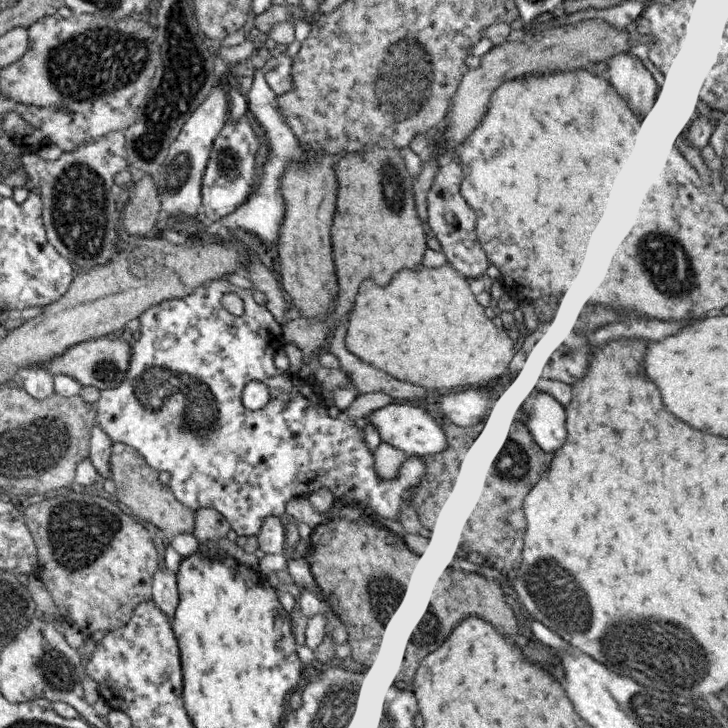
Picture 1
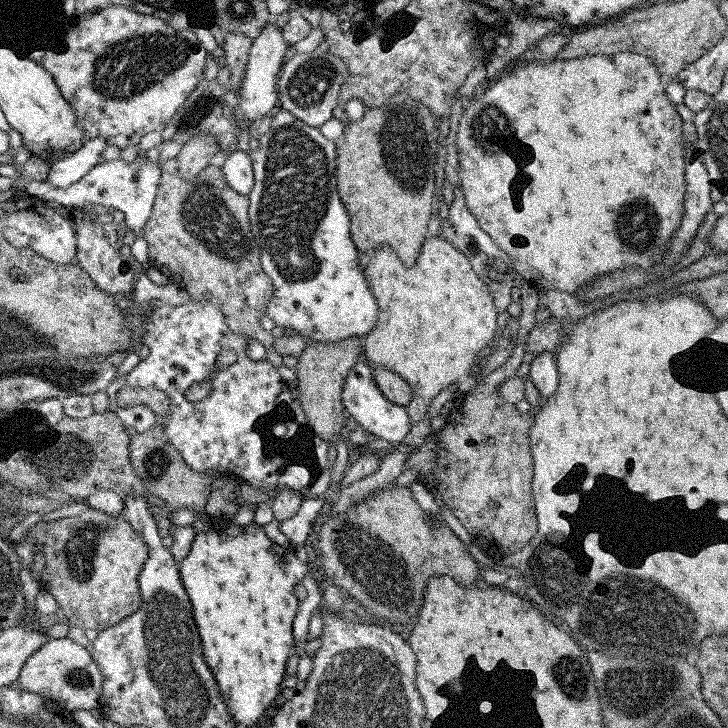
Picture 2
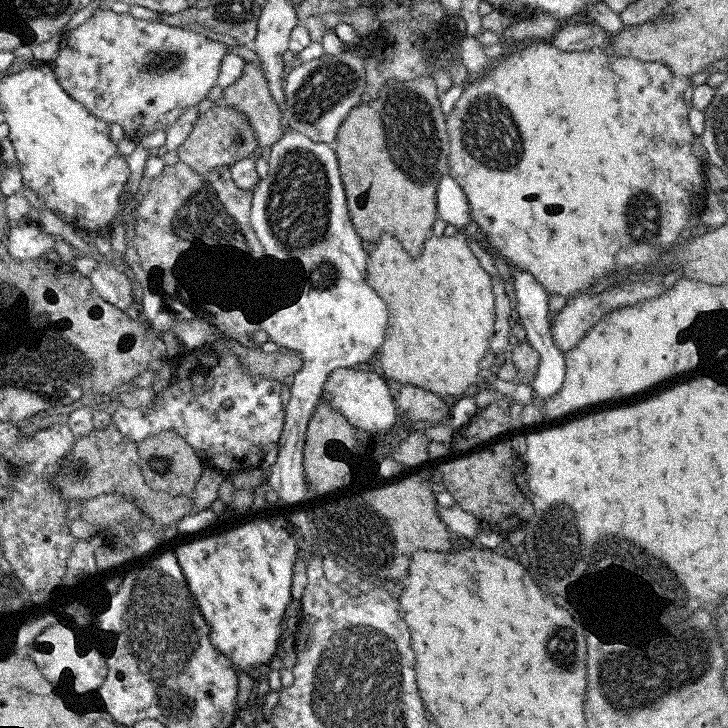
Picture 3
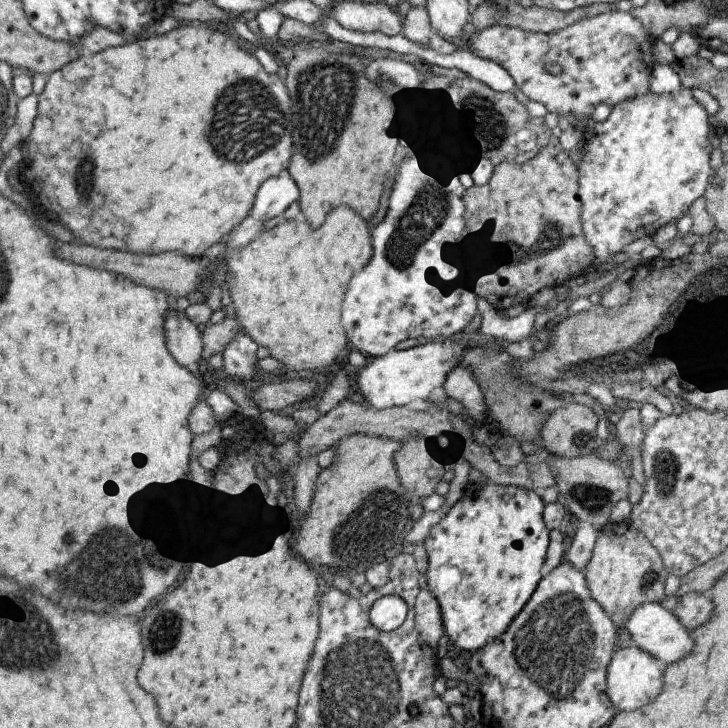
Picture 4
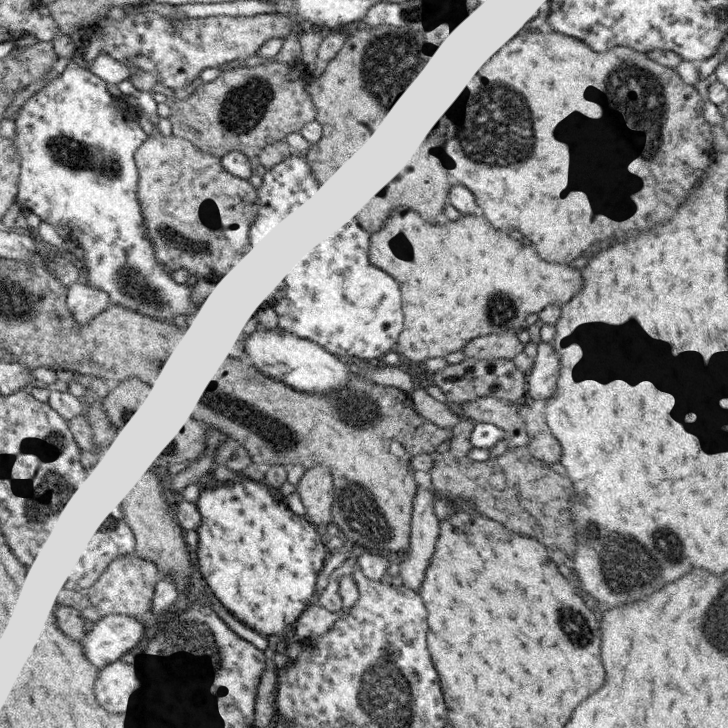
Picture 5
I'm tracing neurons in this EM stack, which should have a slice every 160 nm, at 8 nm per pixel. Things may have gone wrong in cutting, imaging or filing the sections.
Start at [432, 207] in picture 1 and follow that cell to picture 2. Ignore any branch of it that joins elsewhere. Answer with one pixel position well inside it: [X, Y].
[460, 228]

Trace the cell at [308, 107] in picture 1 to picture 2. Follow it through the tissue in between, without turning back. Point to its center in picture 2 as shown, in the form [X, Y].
[428, 48]

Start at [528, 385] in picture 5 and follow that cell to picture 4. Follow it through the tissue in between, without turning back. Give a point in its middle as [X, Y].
[184, 341]

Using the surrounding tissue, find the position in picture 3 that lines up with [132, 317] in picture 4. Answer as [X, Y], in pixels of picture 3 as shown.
[601, 331]

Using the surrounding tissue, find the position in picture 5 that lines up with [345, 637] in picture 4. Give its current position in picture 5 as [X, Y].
[393, 646]

